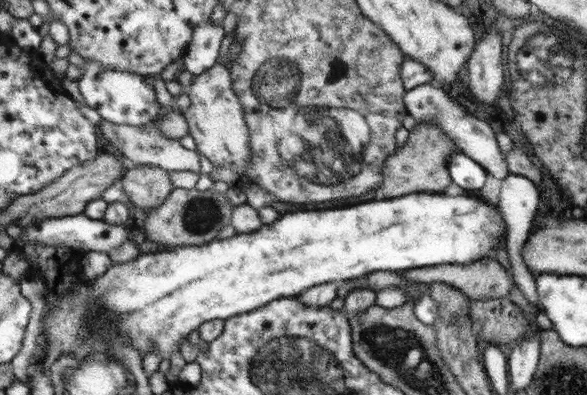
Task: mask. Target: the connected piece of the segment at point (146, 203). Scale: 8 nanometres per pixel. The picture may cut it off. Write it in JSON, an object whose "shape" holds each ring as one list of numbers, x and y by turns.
{"shape":[[134,165,122,180,131,202,147,213,164,205,177,188,172,173,156,165]]}

